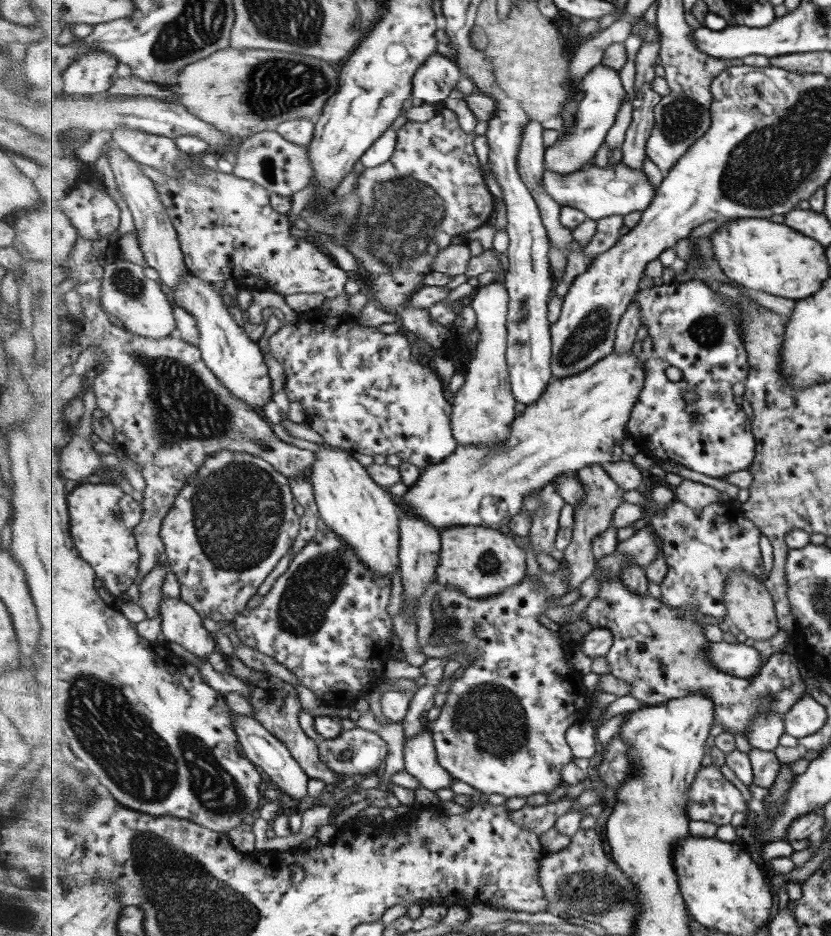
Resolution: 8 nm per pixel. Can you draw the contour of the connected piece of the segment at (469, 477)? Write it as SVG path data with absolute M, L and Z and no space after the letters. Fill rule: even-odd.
M635 352L629 353L611 353L608 357L605 357L603 361L597 362L591 369L585 370L584 373L576 374L575 376L569 376L567 378L552 378L551 384L548 389L543 393L540 400L535 402L531 406L526 406L526 409L518 414L516 420L513 422L512 434L509 436L509 440L505 442L503 446L463 446L460 444L457 446L457 450L445 458L445 461L439 464L427 467L421 473L421 477L414 486L411 486L409 490L403 495L403 498L398 501L400 506L407 506L411 510L411 514L417 514L419 518L427 518L427 522L437 528L439 532L453 528L455 526L485 526L485 520L481 518L481 504L487 496L495 496L495 498L501 498L505 502L511 504L509 508L509 514L499 522L499 526L493 526L493 528L501 528L503 524L509 524L511 518L516 517L521 512L521 507L525 506L525 495L533 493L535 489L542 489L551 481L556 480L561 476L561 473L569 473L571 471L579 471L587 466L605 464L608 462L617 462L627 459L627 455L624 453L624 440L629 438L627 436L628 422L631 420L631 414L640 401L641 392L643 392L643 386L645 384L645 378L647 378L648 367L645 366L645 362L641 361L639 356L635 356Z

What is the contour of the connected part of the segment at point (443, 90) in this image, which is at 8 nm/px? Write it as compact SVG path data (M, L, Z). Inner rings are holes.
M433 54L417 72L413 97L439 106L458 88L461 78L464 75L452 58Z

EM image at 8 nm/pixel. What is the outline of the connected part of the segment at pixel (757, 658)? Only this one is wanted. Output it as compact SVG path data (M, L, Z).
M713 642L707 644L707 652L711 665L726 674L737 676L738 678L752 677L755 672L759 672L769 661L769 658L763 662L761 651L755 650L744 643Z

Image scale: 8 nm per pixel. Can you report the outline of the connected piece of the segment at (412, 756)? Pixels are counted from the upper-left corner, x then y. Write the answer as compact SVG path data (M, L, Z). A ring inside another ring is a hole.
M428 725L425 731L404 739L404 763L409 774L433 792L439 788L450 788L455 776L451 776L438 761L437 749L432 731Z

